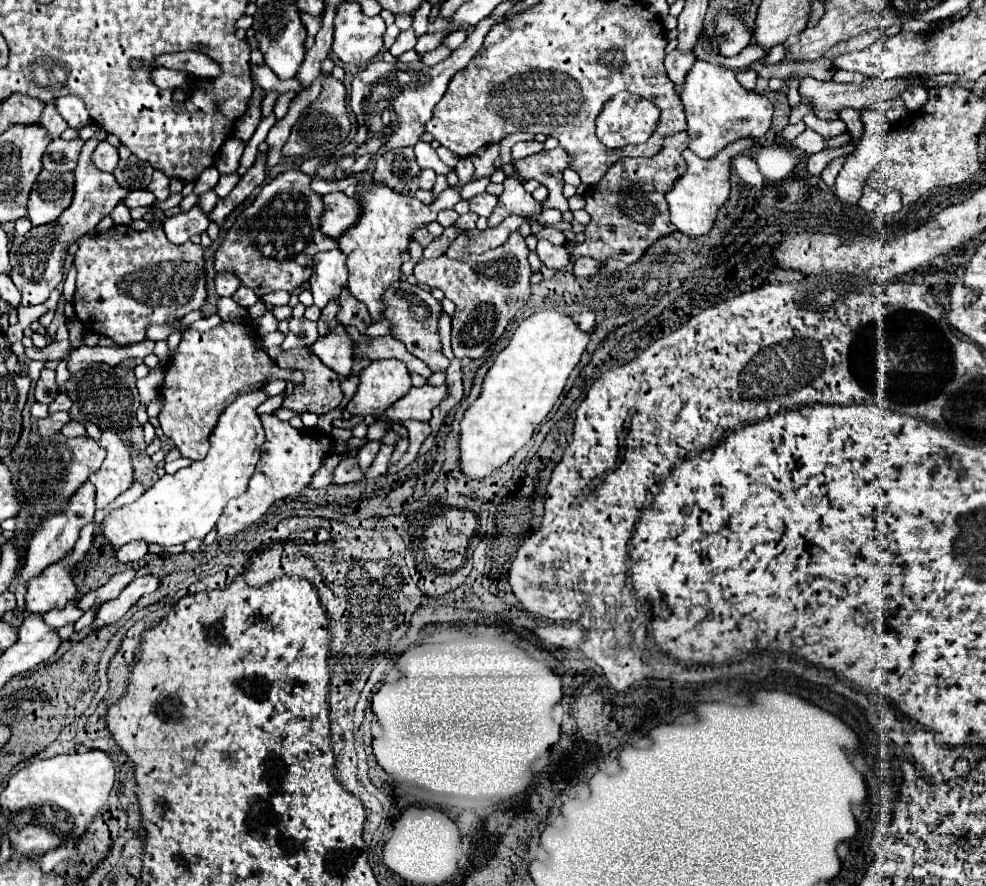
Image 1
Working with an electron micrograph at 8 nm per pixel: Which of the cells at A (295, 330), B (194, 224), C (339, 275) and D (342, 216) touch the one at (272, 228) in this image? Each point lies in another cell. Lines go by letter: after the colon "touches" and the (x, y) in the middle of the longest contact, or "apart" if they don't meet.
A: apart
B: apart
C: touches (313, 256)
D: touches (318, 221)

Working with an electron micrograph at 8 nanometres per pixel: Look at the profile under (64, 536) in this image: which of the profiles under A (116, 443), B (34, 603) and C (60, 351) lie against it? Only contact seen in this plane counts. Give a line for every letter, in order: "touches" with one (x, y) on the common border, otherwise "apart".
A: touches (94, 492)
B: touches (52, 564)
C: apart

